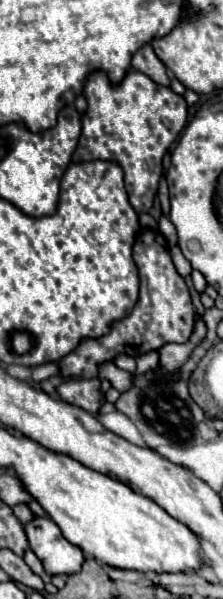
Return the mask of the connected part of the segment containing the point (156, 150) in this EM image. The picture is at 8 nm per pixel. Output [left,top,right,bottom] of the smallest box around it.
[72,70,186,214]

